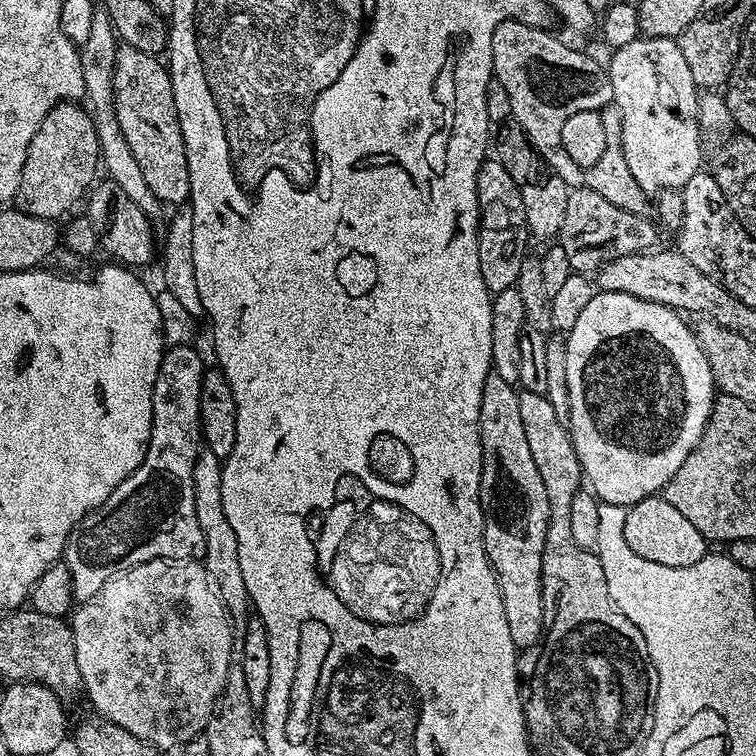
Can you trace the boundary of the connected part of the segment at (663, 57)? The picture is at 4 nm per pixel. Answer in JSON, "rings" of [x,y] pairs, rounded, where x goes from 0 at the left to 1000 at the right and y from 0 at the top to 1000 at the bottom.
{"rings":[[[852,48],[833,56],[833,61],[813,65],[808,73],[810,81],[803,81],[802,94],[812,119],[812,136],[820,147],[820,181],[828,220],[833,220],[839,241],[844,241],[854,257],[866,257],[878,249],[903,250],[905,243],[927,226],[926,210],[931,201],[926,197],[923,118],[918,103],[913,103],[913,91],[907,87],[907,77],[902,77],[898,57],[893,52]]]}

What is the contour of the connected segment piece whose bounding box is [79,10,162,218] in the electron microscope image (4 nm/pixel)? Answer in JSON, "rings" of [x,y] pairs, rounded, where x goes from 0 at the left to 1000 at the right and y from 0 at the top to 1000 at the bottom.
{"rings":[[[130,13],[124,19],[124,34],[119,40],[119,50],[104,60],[108,101],[111,103],[111,128],[119,156],[124,161],[124,172],[132,189],[132,210],[135,222],[143,226],[142,237],[161,249],[163,255],[185,274],[197,288],[205,288],[214,279],[214,271],[206,259],[193,246],[193,235],[188,235],[188,224],[172,200],[167,183],[161,183],[156,167],[156,151],[151,151],[151,77],[156,62],[152,38],[142,17]]]}

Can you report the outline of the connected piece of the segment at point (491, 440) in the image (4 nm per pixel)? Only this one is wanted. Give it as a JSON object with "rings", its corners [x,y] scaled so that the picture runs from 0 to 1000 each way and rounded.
{"rings":[[[647,492],[643,511],[638,511],[635,538],[635,578],[638,579],[638,627],[635,628],[635,668],[640,676],[640,726],[643,738],[656,761],[669,807],[669,824],[675,849],[684,860],[706,854],[720,843],[720,792],[717,791],[717,728],[722,722],[722,696],[728,685],[728,664],[722,659],[722,642],[696,585],[696,567],[690,565],[690,546],[685,537],[688,519],[675,505],[664,505],[659,495]]]}

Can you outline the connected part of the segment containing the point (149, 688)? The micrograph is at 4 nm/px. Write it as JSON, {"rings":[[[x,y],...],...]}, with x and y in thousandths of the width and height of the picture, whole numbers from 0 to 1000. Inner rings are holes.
{"rings":[[[250,738],[247,741],[200,741],[188,743],[172,754],[159,757],[155,762],[147,762],[124,786],[124,791],[110,795],[94,811],[93,824],[98,839],[98,865],[103,870],[103,889],[108,892],[110,919],[116,919],[116,926],[128,937],[131,946],[142,952],[144,958],[161,960],[172,971],[188,976],[196,984],[213,992],[228,989],[231,984],[243,984],[254,979],[259,972],[269,970],[275,960],[275,952],[286,940],[286,927],[291,925],[299,892],[310,877],[310,847],[307,852],[307,835],[310,827],[303,811],[296,808],[296,799],[286,779],[280,776],[280,769],[275,765],[275,755],[270,751],[263,739]]]}

